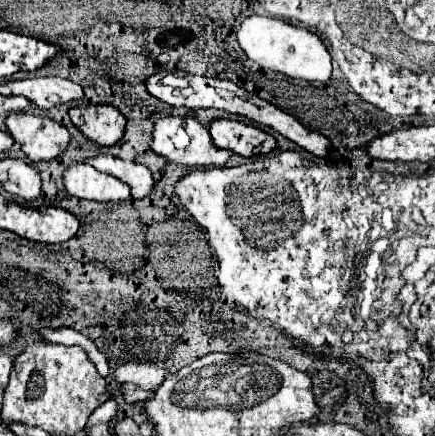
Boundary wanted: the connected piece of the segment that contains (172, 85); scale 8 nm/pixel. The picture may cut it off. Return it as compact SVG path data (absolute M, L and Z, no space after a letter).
M156 73L152 75L148 81L146 81L146 87L148 87L148 93L158 97L160 101L172 105L172 107L186 107L186 109L224 109L228 113L236 113L236 115L242 115L246 119L252 119L256 123L262 123L266 127L272 127L274 131L282 133L284 137L288 137L292 143L300 145L302 149L318 155L318 157L326 157L330 147L332 147L332 141L320 133L314 133L314 131L308 131L302 123L298 123L292 115L280 111L278 107L274 107L272 103L244 91L242 87L238 87L236 83L232 81L222 81L222 79L216 79L216 77L200 77L200 75L188 75L188 73Z

